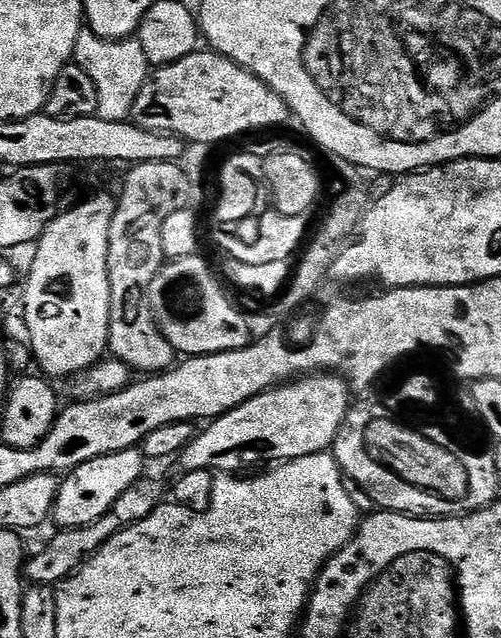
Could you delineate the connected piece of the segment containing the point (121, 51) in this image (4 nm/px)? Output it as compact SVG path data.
M84 30L77 38L73 60L93 78L93 86L97 86L98 116L105 118L105 122L130 121L133 102L137 102L137 94L141 94L149 79L149 65L139 39L106 40L93 31Z

